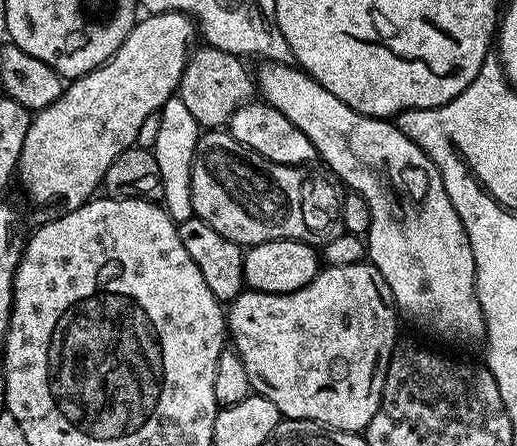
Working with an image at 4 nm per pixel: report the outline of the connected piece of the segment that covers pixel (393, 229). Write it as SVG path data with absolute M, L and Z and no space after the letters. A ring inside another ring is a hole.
M272 62L262 63L260 67L261 69L255 72L255 84L259 89L260 95L261 92L265 95L262 96L264 103L270 104L275 110L279 110L279 114L291 118L291 122L295 122L295 126L299 126L299 130L303 130L303 134L307 134L307 138L311 138L311 146L315 146L320 163L325 163L330 168L328 171L342 185L344 185L343 183L346 184L344 187L348 191L358 192L367 202L369 213L371 214L371 222L367 233L367 260L368 263L377 267L379 274L383 274L383 278L393 295L393 303L397 305L398 313L404 319L406 316L415 327L426 328L431 335L438 336L441 340L454 340L457 344L469 344L472 340L477 339L480 341L485 335L485 315L481 313L481 303L476 293L477 271L475 270L475 258L471 250L471 242L469 241L467 230L455 210L455 206L451 206L451 198L447 198L447 190L443 186L443 178L439 174L435 162L431 162L429 155L419 146L415 146L415 142L411 142L411 138L407 138L407 134L403 134L397 129L396 123L380 116L364 116L355 110L351 110L351 106L347 106L347 102L339 102L339 98L335 98L335 94L331 94L331 90L319 86L319 82L310 78L300 68L292 66L290 63L275 64Z

